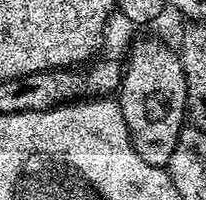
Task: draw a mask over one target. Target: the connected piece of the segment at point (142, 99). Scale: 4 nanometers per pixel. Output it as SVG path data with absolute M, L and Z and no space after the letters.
M142 37L133 40L126 54L118 100L134 151L138 151L146 163L167 167L174 155L178 135L186 128L186 75L180 54L173 46L171 49L166 42L156 37Z

